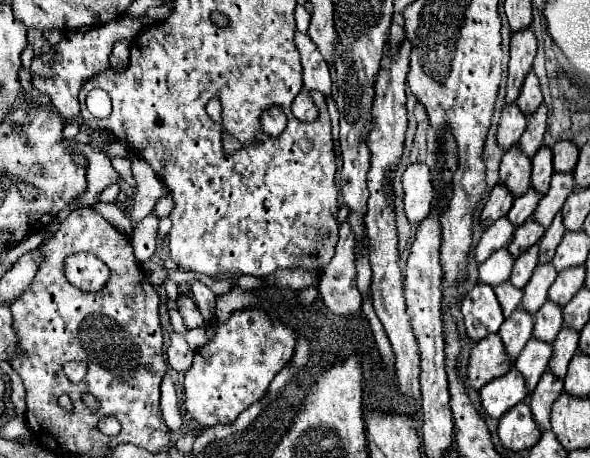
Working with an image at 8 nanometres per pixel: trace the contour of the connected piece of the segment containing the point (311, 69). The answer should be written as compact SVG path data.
M296 31L294 35L296 49L300 51L302 67L304 67L304 85L308 89L316 89L322 95L332 95L332 81L330 81L330 67L318 53L316 45L310 41L306 33Z

